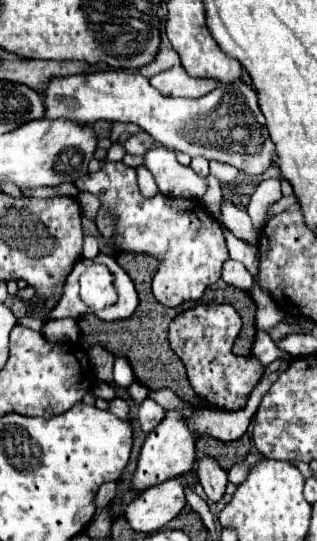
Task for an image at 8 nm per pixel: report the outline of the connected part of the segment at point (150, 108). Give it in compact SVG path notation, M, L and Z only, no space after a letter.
M106 71L54 79L46 89L46 119L68 119L78 125L92 125L98 119L136 123L158 143L190 157L204 157L234 165L238 171L260 175L272 163L276 145L268 135L258 93L244 81L218 85L198 99L162 97L140 73Z

